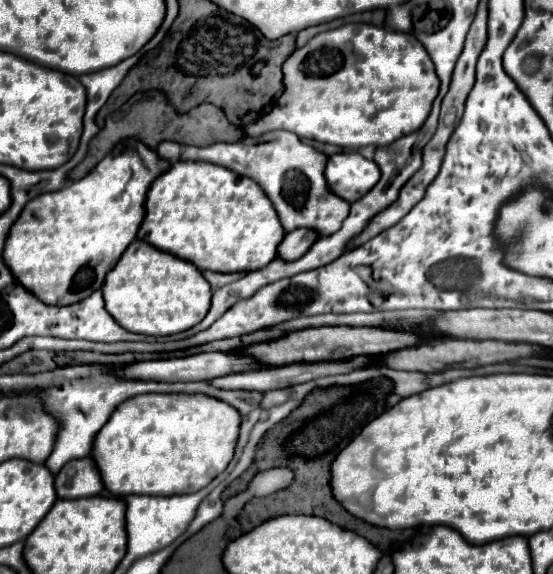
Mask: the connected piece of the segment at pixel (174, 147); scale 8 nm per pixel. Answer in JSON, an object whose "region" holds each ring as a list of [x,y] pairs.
{"region":[[[172,140],[160,142],[158,148],[156,148],[156,152],[158,152],[162,158],[166,158],[168,162],[176,162],[176,160],[180,158],[180,154],[182,154],[182,144],[172,142]]]}

